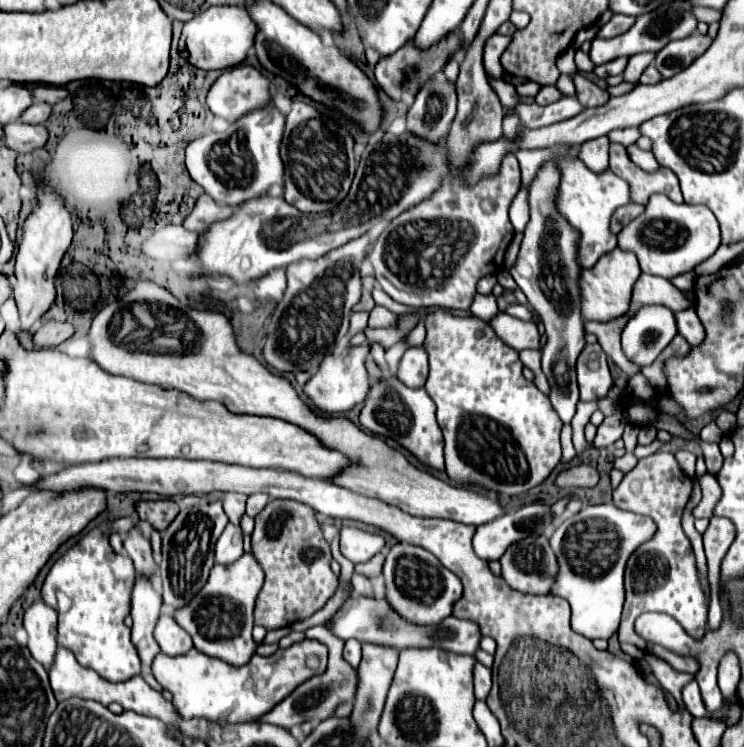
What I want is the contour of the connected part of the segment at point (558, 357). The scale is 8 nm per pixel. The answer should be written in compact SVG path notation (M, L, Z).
M559 159L543 163L543 169L535 175L535 185L529 189L531 219L523 231L523 243L519 257L511 269L511 275L519 289L527 295L529 303L541 315L545 325L547 343L543 347L543 373L551 385L551 403L563 423L571 423L575 405L579 401L579 389L575 379L575 361L585 347L585 327L579 315L579 273L581 265L575 261L575 245L579 245L579 233L559 217L555 209L555 189L559 187Z

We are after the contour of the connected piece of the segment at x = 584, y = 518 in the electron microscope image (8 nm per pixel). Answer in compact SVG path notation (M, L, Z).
M613 503L587 505L577 515L565 519L555 529L555 533L551 535L551 547L559 561L559 575L555 579L551 593L569 601L571 629L575 633L585 635L587 639L609 639L617 631L619 619L621 619L621 609L623 609L625 601L625 563L631 557L631 553L643 541L649 541L653 535L655 535L655 521L651 521L649 517L643 517L643 515L623 511L623 509L615 507Z

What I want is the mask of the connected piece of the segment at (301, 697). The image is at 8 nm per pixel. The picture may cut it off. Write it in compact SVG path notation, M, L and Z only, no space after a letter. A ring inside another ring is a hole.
M325 625L311 627L307 629L305 635L308 639L317 639L317 641L327 645L327 649L329 649L329 665L327 665L327 669L321 675L315 675L315 677L307 679L305 683L301 683L271 713L267 713L267 717L259 717L259 721L267 721L271 725L279 725L279 727L291 729L293 725L299 725L303 721L313 721L313 719L315 721L323 721L323 719L331 717L341 703L347 703L347 701L355 699L355 689L357 689L359 679L357 679L357 669L343 659L345 641L335 637L331 631L327 631Z

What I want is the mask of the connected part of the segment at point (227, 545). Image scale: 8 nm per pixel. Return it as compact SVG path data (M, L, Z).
M225 527L217 545L215 545L215 561L221 565L235 563L243 555L243 531L241 527Z

